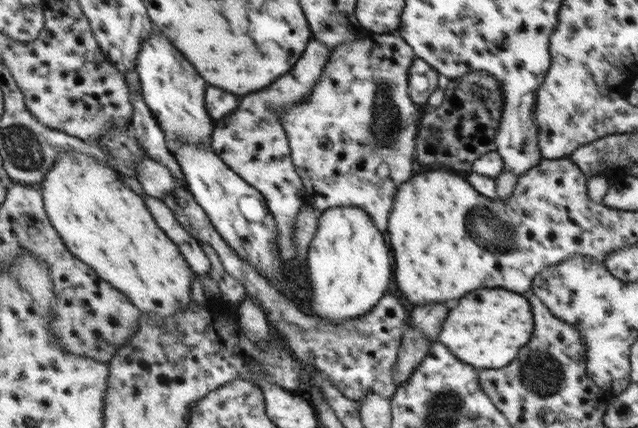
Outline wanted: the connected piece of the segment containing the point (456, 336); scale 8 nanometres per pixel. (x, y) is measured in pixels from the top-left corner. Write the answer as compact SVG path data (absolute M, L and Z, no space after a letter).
M502 288L476 290L476 294L470 294L448 312L437 341L444 342L444 346L452 346L452 350L456 350L464 362L472 362L473 367L497 369L508 366L517 357L518 350L530 342L532 331L532 308L524 295Z

